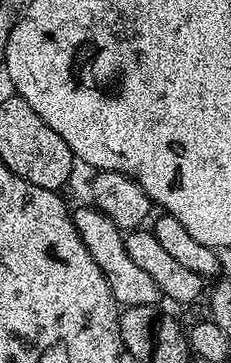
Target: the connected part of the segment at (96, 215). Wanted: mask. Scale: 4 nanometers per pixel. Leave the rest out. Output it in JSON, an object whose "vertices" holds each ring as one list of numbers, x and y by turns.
{"vertices":[[87,205,87,207,75,208,72,211,72,220,86,249,90,249,90,257,94,257,98,269,102,269,112,290,112,296,115,297,121,308,146,305,147,303,156,305,161,302,162,296,154,277,150,277,134,261,134,257,130,257,125,232,110,216,93,205]]}

